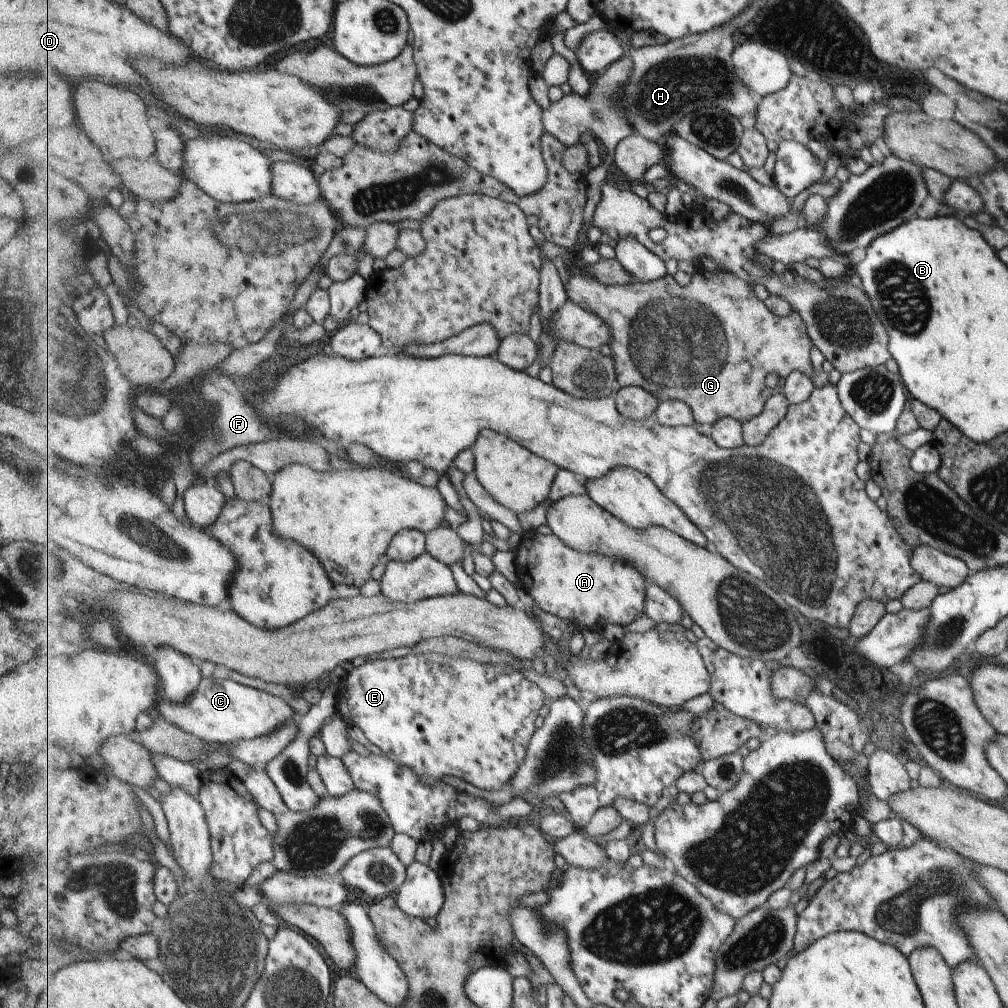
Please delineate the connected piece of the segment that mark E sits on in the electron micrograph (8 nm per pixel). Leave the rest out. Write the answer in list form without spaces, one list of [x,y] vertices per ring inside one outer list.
[[[410,654],[404,658],[390,658],[386,660],[368,660],[363,666],[353,668],[344,679],[346,694],[343,697],[343,703],[340,706],[341,713],[347,717],[349,723],[359,727],[365,733],[366,737],[376,746],[378,746],[390,760],[396,760],[404,768],[410,766],[418,778],[428,784],[436,786],[440,784],[444,776],[458,777],[479,789],[486,791],[499,791],[502,788],[508,789],[518,770],[524,766],[526,756],[529,755],[529,749],[533,743],[534,736],[537,735],[536,722],[540,716],[540,710],[546,706],[546,693],[544,690],[528,680],[520,670],[516,670],[512,665],[494,665],[484,663],[469,657],[447,656],[446,654]]]

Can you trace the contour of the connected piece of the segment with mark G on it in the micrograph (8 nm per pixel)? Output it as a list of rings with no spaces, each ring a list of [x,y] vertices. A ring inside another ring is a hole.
[[[578,253],[571,254],[574,257],[574,264],[569,269],[569,280],[566,282],[566,292],[569,299],[582,304],[584,308],[592,310],[600,314],[608,324],[610,324],[610,330],[614,334],[614,342],[612,342],[611,349],[614,352],[613,358],[617,365],[618,380],[622,388],[636,386],[648,390],[654,394],[661,401],[668,400],[680,400],[686,402],[689,406],[692,406],[694,414],[696,414],[696,420],[700,424],[716,425],[720,420],[727,417],[736,418],[743,424],[753,420],[754,417],[762,415],[766,406],[770,403],[770,400],[778,394],[785,393],[786,384],[784,383],[795,372],[800,370],[807,373],[810,377],[813,376],[812,364],[810,364],[810,350],[812,350],[812,342],[808,338],[808,329],[806,328],[806,320],[802,318],[802,314],[795,310],[792,312],[792,316],[780,317],[776,313],[770,310],[766,305],[766,301],[762,302],[754,290],[754,286],[746,280],[732,274],[712,274],[712,272],[706,273],[698,269],[693,275],[691,284],[688,286],[680,286],[678,280],[674,276],[668,276],[655,282],[643,282],[638,281],[634,284],[615,286],[608,286],[604,282],[600,282],[596,276],[590,276],[586,274],[585,264],[580,260]],[[770,374],[778,374],[780,383],[775,388],[768,386],[768,376]]]

